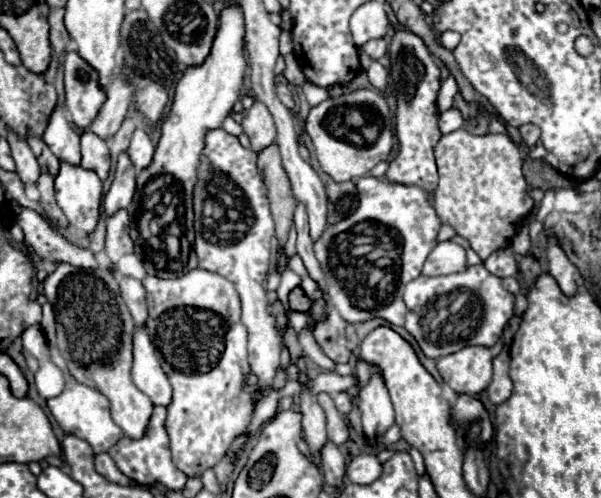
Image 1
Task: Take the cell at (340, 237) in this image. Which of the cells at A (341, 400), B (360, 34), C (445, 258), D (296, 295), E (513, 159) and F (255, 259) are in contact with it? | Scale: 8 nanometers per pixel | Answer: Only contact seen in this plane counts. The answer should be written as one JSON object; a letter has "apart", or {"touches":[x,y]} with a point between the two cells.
{"A":"apart","B":"apart","C":{"touches":[427,257]},"D":"apart","E":{"touches":[435,210]},"F":"apart"}

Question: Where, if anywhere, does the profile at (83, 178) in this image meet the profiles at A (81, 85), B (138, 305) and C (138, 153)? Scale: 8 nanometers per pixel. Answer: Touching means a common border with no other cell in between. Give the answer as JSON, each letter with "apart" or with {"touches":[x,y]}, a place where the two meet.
{"A":"apart","B":"apart","C":"apart"}

